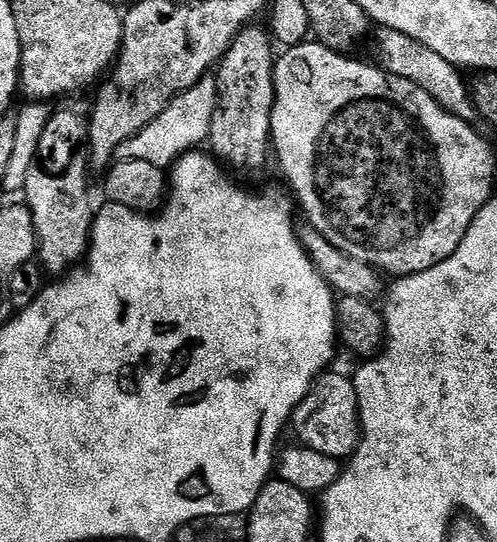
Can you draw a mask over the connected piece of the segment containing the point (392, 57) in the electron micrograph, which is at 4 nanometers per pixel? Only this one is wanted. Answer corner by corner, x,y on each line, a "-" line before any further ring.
379,27
374,35
379,42
379,55
383,58
382,66
392,75
400,75
413,81
413,85
425,89
425,93
429,93
429,97
433,97
433,101
437,101
437,105
441,105
449,113
468,121
476,118
475,105
471,102
471,89
468,80
463,80
464,72
460,68
445,61
441,53
433,53
429,45
413,41
413,37
408,37
406,33
397,33
397,29

